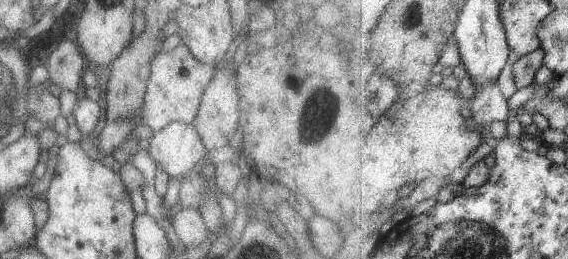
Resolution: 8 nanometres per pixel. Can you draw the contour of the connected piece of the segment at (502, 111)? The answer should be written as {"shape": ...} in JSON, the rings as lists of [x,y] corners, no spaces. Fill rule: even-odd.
{"shape":[[[490,83],[480,91],[476,90],[469,103],[471,117],[467,119],[466,125],[472,131],[484,132],[486,125],[492,121],[508,122],[511,113],[509,101],[496,83]]]}

